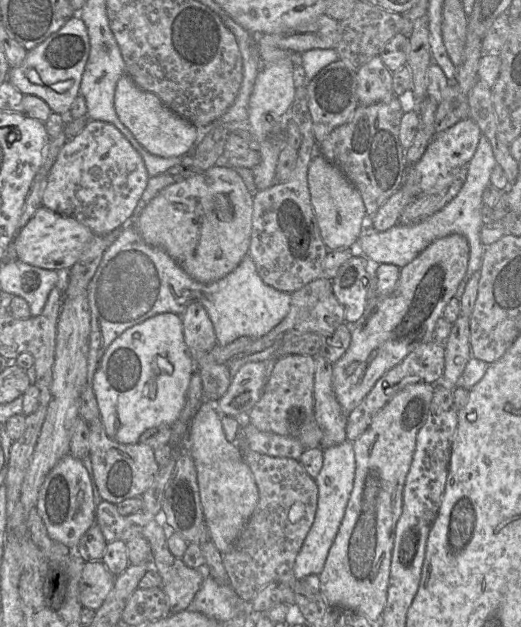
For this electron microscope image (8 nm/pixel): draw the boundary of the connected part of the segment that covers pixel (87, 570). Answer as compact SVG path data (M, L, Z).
M103 561L85 562L79 584L82 606L99 609L111 592L115 578Z

